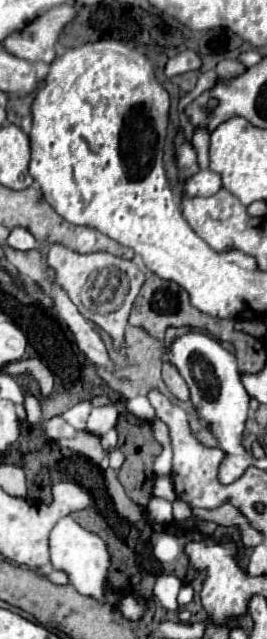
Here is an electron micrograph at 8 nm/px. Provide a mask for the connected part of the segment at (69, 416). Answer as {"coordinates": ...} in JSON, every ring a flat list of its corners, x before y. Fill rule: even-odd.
{"coordinates":[[81,401,77,403,73,409,69,409,67,413,63,413,61,417,73,425,75,429,85,429,85,421,89,417,89,411,91,411,91,401]]}

